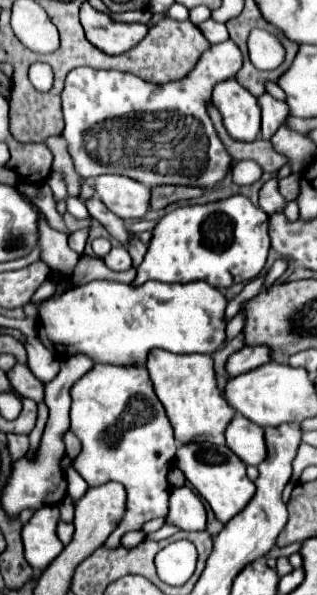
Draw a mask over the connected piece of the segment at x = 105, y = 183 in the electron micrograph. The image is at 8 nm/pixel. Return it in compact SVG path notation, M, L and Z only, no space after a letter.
M101 175L95 179L95 191L109 211L121 219L143 219L149 211L151 189L143 183L119 175Z

